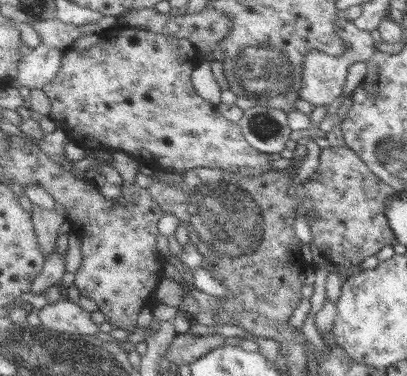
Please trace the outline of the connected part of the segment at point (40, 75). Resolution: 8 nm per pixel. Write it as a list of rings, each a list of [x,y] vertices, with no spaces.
[[[40,43],[31,54],[21,59],[21,75],[17,79],[18,83],[31,89],[44,90],[59,76],[64,54],[61,49]]]

